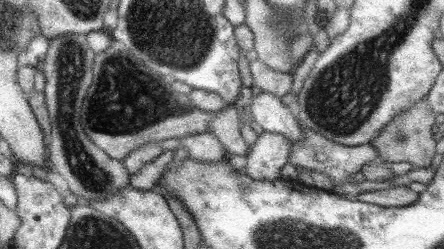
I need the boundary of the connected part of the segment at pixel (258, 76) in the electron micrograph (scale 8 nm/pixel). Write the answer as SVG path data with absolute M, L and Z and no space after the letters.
M258 58L251 61L249 67L253 77L253 85L260 87L262 91L284 97L292 89L292 73L269 68Z

